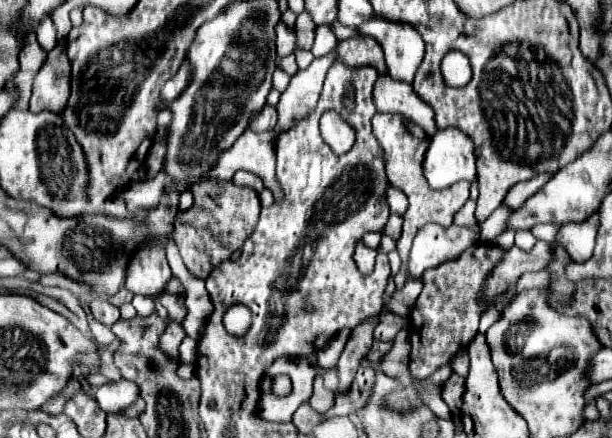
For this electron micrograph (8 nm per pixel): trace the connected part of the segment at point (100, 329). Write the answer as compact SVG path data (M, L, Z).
M83 304L83 308L85 308L85 312L89 314L89 328L91 328L91 332L93 332L95 340L97 340L97 344L109 346L109 344L115 340L115 334L111 332L111 328L105 328L103 324L97 324L97 320L93 320L93 316L91 316L89 308L87 308L87 304Z

